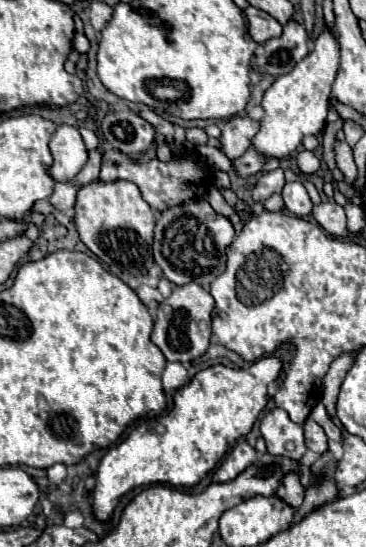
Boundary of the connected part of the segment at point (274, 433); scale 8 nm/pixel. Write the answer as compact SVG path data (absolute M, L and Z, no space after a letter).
M285 409L269 411L261 421L261 435L267 443L267 453L301 459L307 451L303 439L303 427L293 423Z

